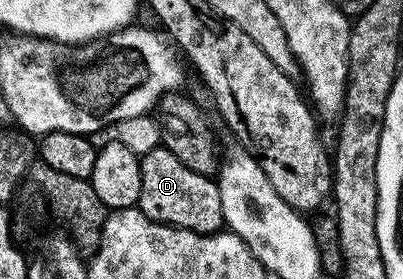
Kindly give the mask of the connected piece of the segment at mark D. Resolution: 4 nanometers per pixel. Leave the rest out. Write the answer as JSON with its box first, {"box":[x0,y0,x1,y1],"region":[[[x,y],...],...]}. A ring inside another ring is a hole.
{"box":[138,146,225,234],"region":[[[163,146],[150,150],[145,156],[140,157],[140,169],[142,170],[142,194],[138,207],[142,214],[146,214],[146,218],[159,224],[169,224],[172,228],[185,228],[191,232],[205,234],[215,234],[225,227],[220,186],[213,177],[203,176],[182,166],[182,162],[174,158],[169,148]]]}

